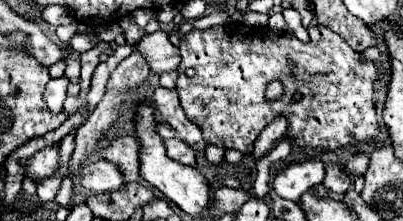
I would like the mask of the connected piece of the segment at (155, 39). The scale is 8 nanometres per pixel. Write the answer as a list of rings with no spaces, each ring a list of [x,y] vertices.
[[[162,30],[140,38],[134,46],[134,52],[140,52],[142,56],[146,56],[150,70],[156,74],[172,70],[180,64],[178,48],[168,40],[168,34]]]

